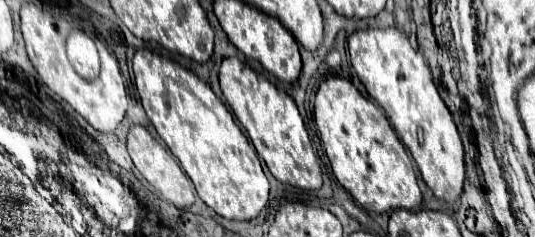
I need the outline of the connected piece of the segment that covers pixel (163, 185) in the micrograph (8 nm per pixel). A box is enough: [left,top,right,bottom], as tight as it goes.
[128,125,194,209]

